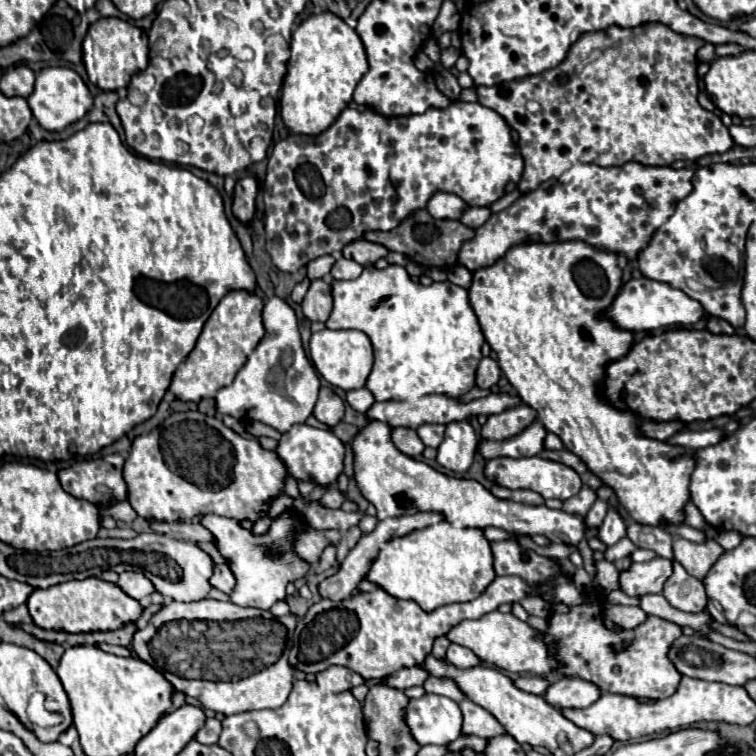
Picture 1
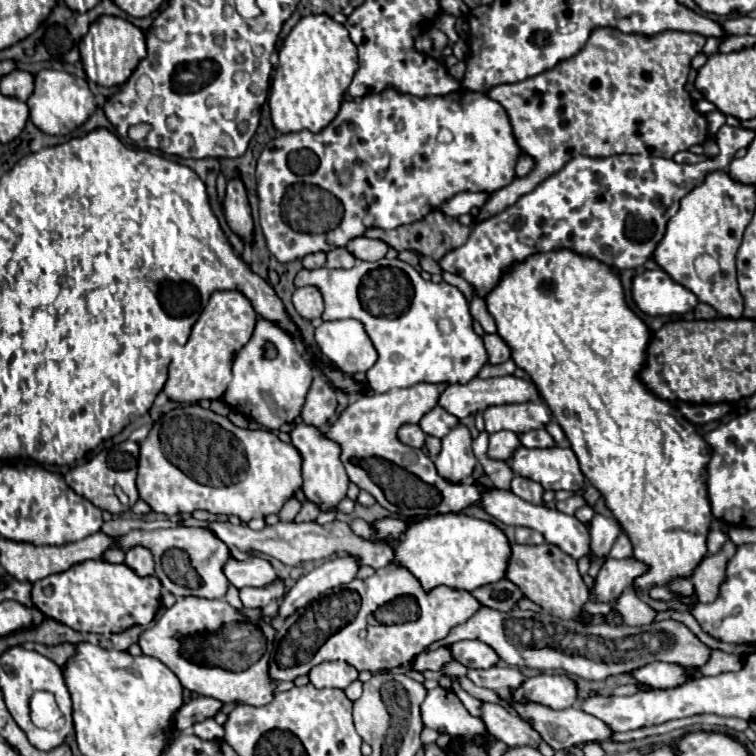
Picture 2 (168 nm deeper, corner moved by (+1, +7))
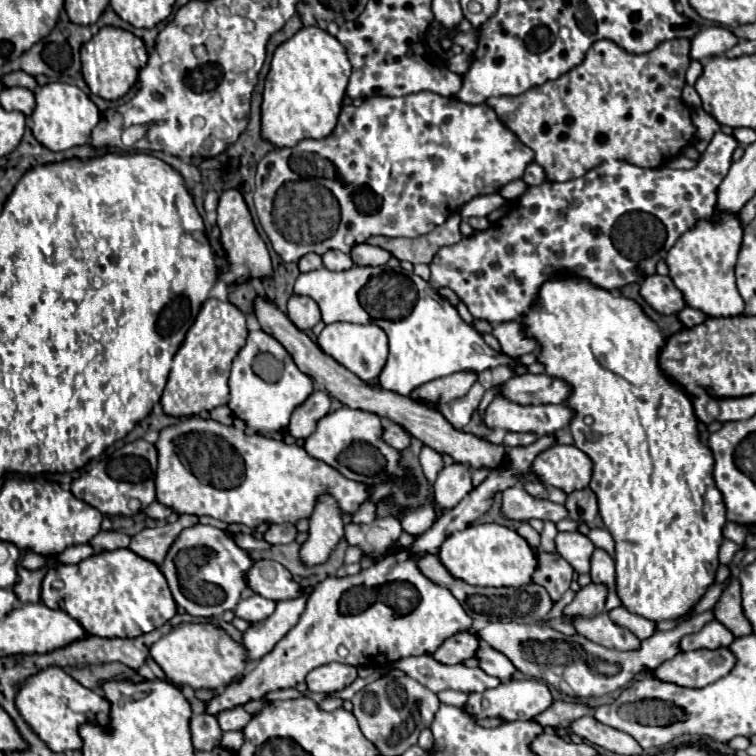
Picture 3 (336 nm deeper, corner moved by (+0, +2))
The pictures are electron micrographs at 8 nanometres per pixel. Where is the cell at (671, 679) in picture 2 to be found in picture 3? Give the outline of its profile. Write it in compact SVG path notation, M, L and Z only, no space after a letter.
M697 649L697 651L681 651L677 653L671 661L665 661L659 669L655 669L655 677L661 681L671 681L677 683L681 687L705 687L709 683L719 681L721 677L725 677L735 665L735 655L727 649Z

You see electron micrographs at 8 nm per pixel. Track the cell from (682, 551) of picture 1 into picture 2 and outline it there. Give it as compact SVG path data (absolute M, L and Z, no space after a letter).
M726 540L726 544L716 554L706 554L702 562L692 572L692 582L696 588L698 602L712 602L718 596L718 586L724 580L724 570L728 558L736 552L736 546L732 540Z

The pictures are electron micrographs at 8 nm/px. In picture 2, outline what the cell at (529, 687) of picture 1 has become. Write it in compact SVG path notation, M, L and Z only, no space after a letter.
M492 666L488 670L468 670L468 678L482 688L490 688L498 694L504 694L506 688L518 688L524 684L526 676L510 666Z

